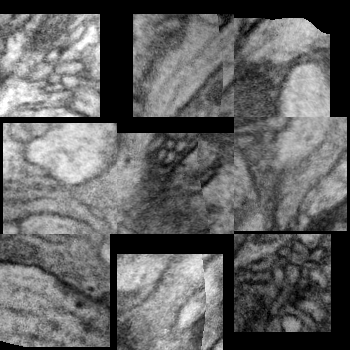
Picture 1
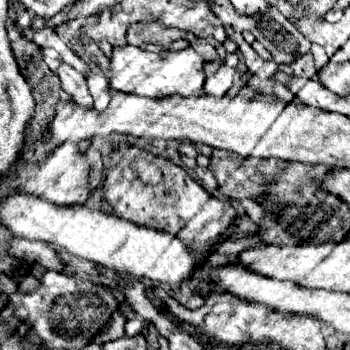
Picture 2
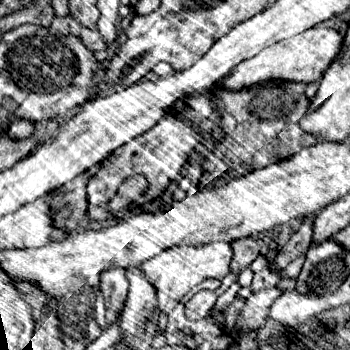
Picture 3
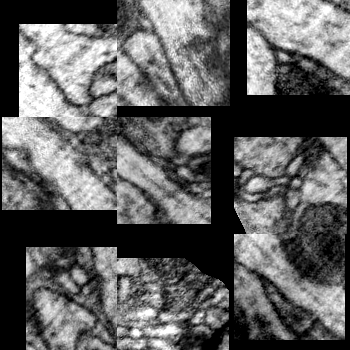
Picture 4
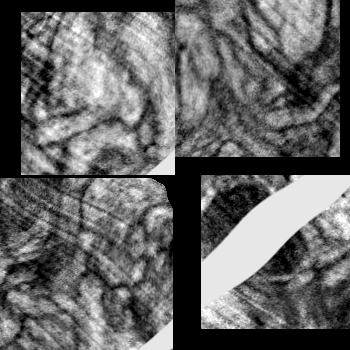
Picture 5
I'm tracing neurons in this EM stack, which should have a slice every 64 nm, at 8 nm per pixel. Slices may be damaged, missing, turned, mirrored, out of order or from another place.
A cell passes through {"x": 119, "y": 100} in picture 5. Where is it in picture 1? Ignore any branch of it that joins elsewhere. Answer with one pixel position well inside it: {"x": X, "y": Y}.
{"x": 81, "y": 145}

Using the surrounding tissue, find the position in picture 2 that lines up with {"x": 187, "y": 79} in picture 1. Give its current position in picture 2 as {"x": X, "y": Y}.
{"x": 259, "y": 138}

